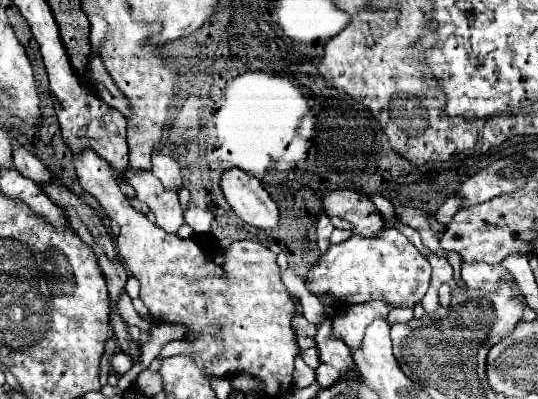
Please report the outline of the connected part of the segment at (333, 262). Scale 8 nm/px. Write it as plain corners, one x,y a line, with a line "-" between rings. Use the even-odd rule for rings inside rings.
384,228
376,238
360,238
360,236
350,236
346,242
330,246
318,262
308,270
306,274
306,290
314,296
332,296
336,304
360,304
368,300
384,300
390,306
396,308
414,308
426,294
430,286
430,274
432,266
430,262
414,248
414,244
408,242
408,238
396,230
396,228

